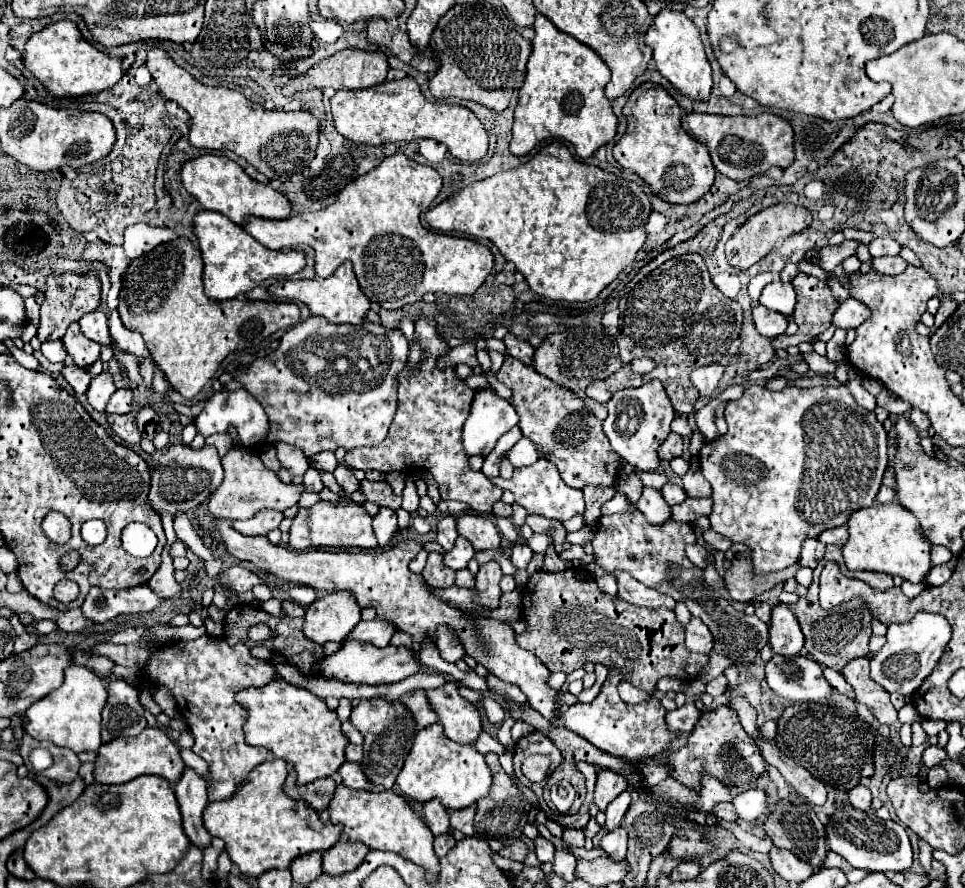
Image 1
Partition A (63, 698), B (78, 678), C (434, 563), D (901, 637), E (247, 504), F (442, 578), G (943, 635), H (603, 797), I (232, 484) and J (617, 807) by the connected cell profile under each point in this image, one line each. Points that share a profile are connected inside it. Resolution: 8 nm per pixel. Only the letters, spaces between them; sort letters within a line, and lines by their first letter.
A B
C F
D G
E I
H
J

